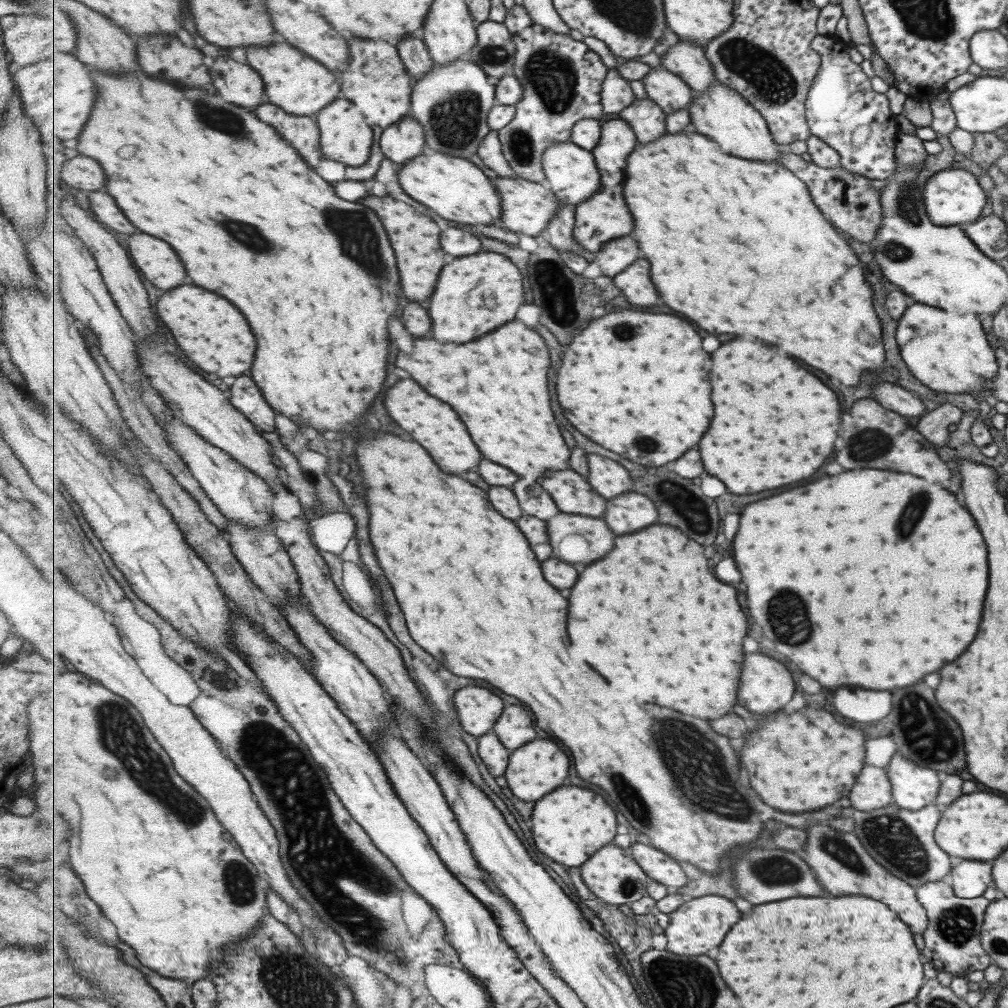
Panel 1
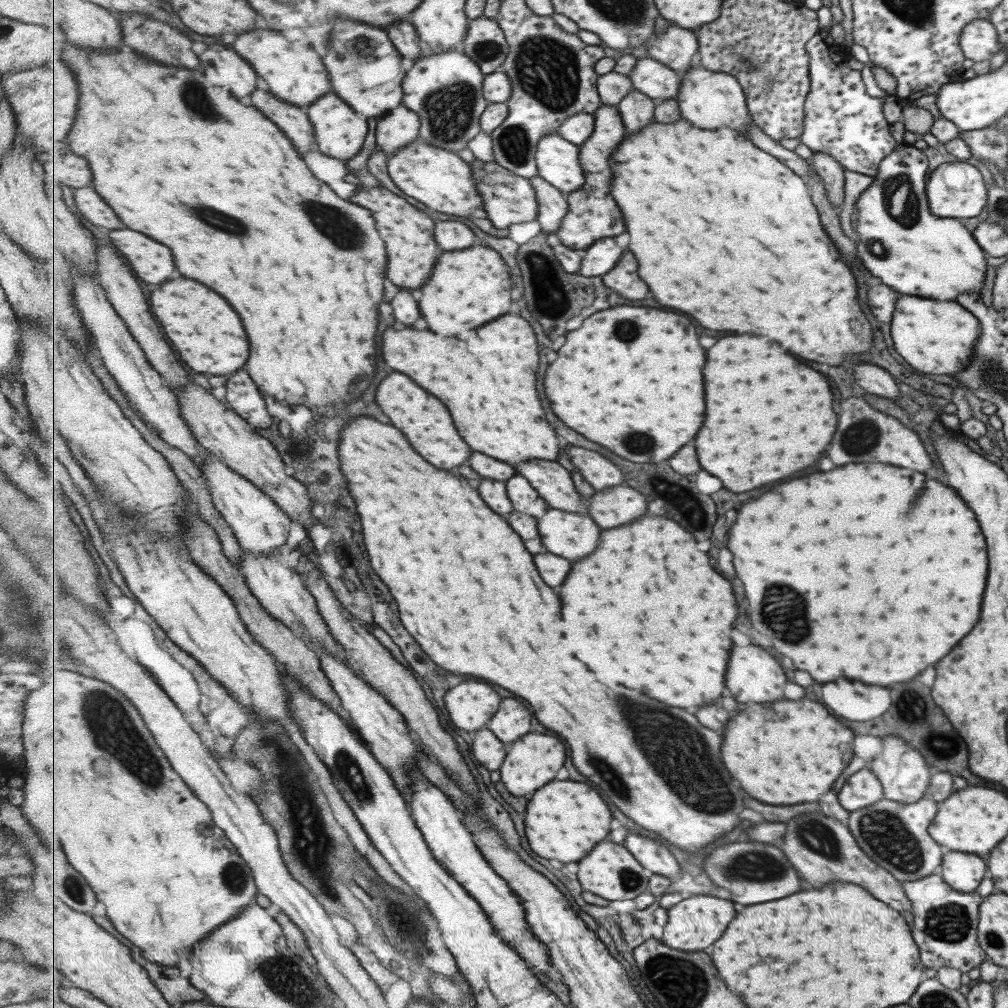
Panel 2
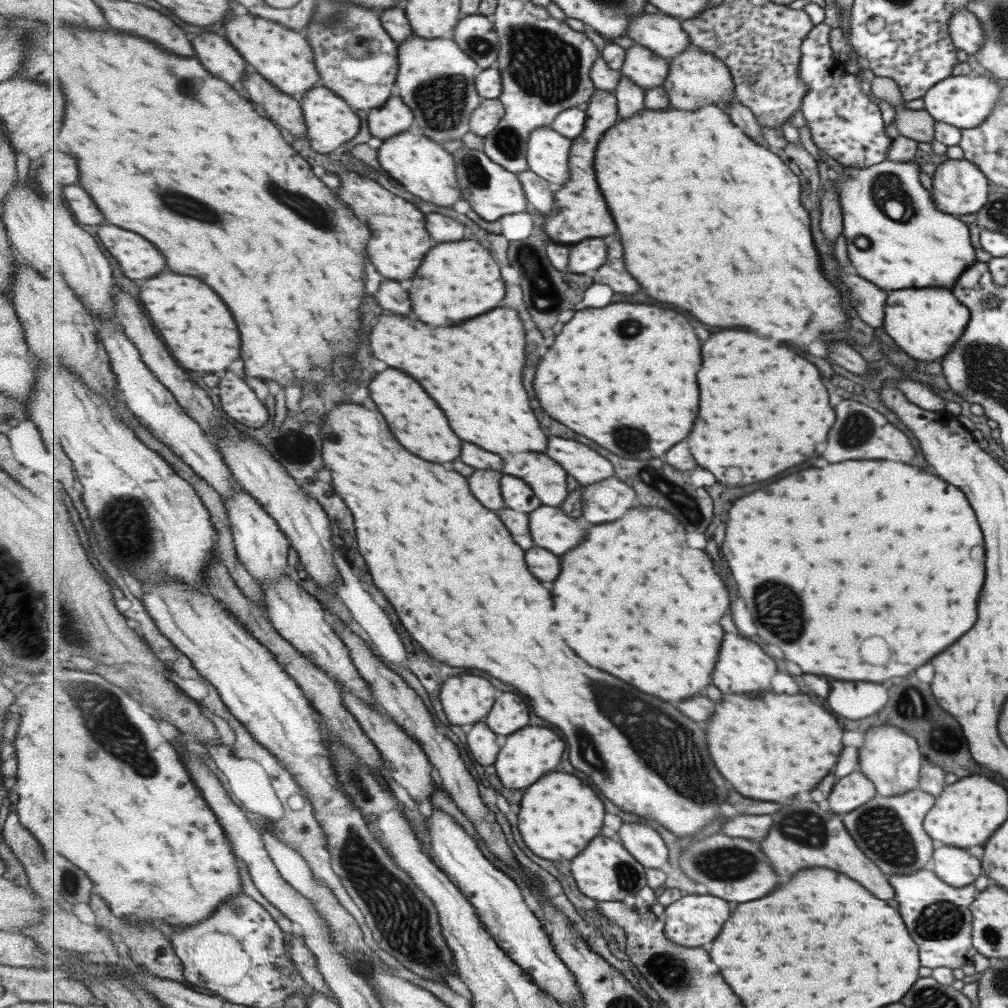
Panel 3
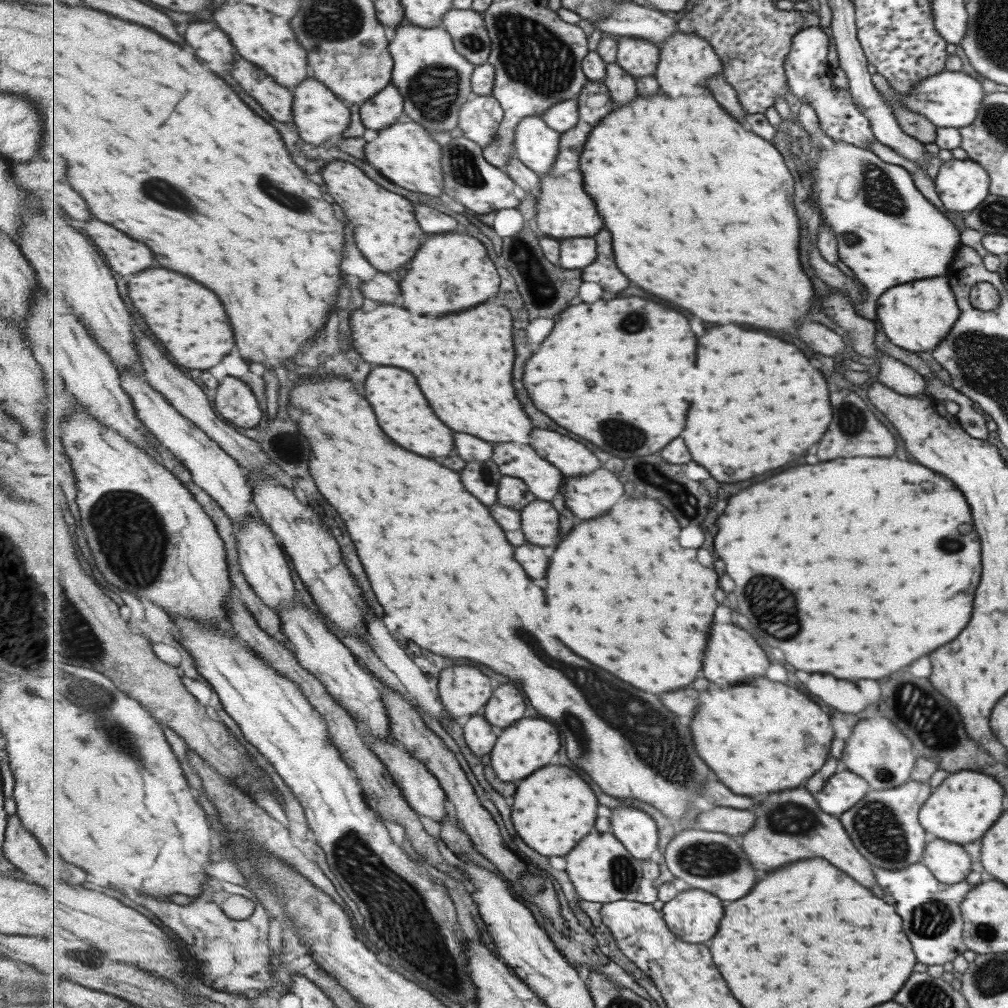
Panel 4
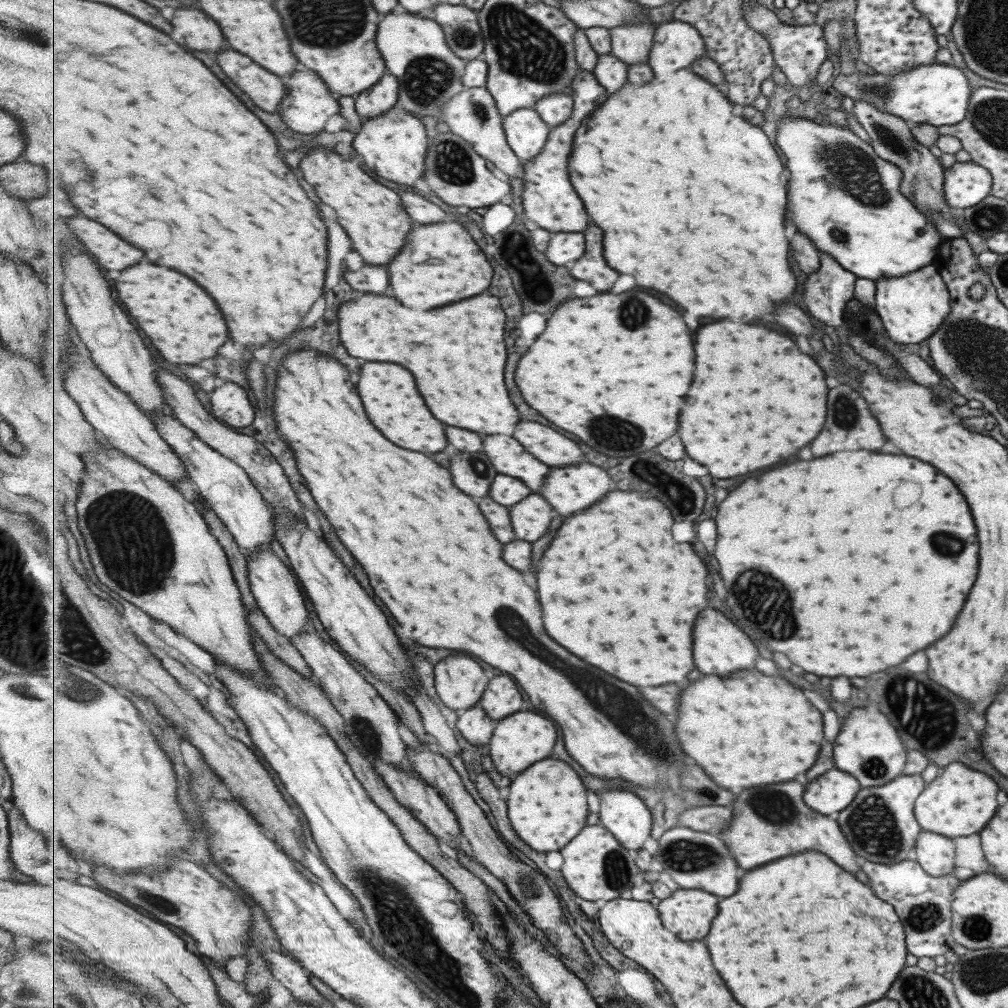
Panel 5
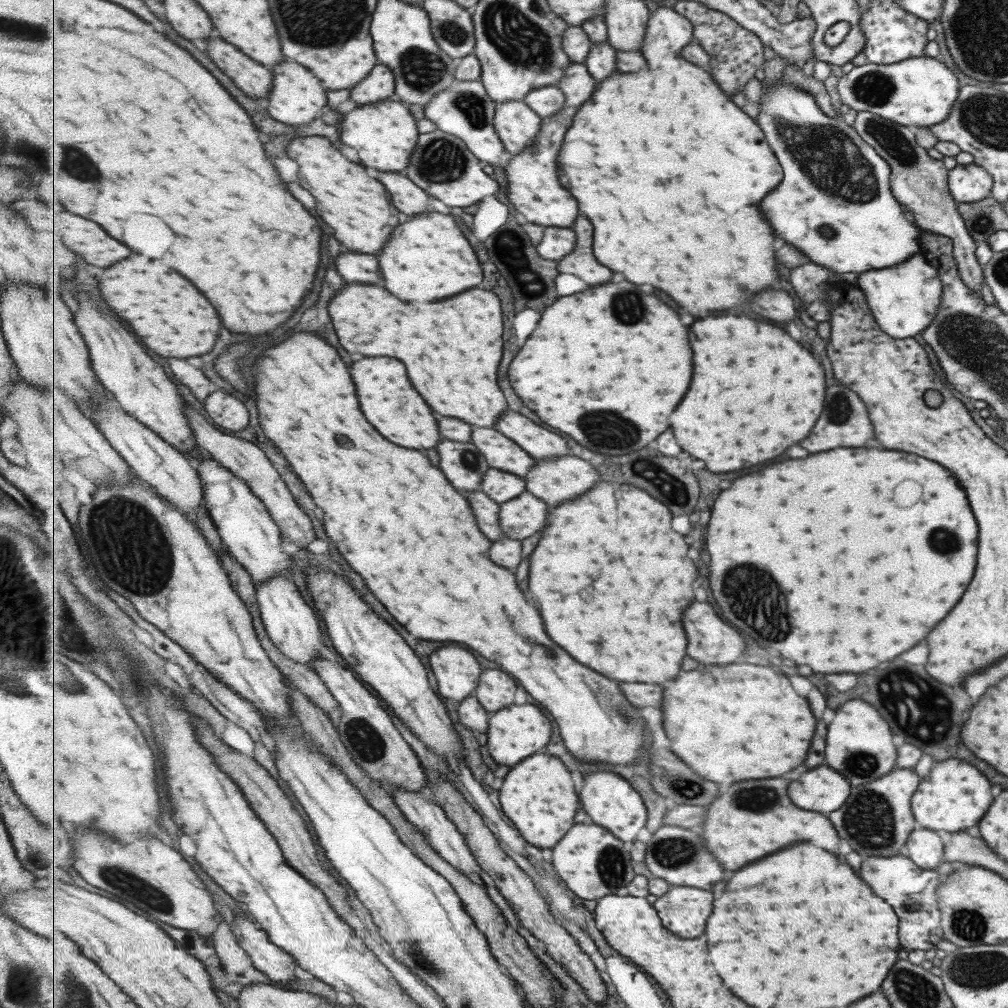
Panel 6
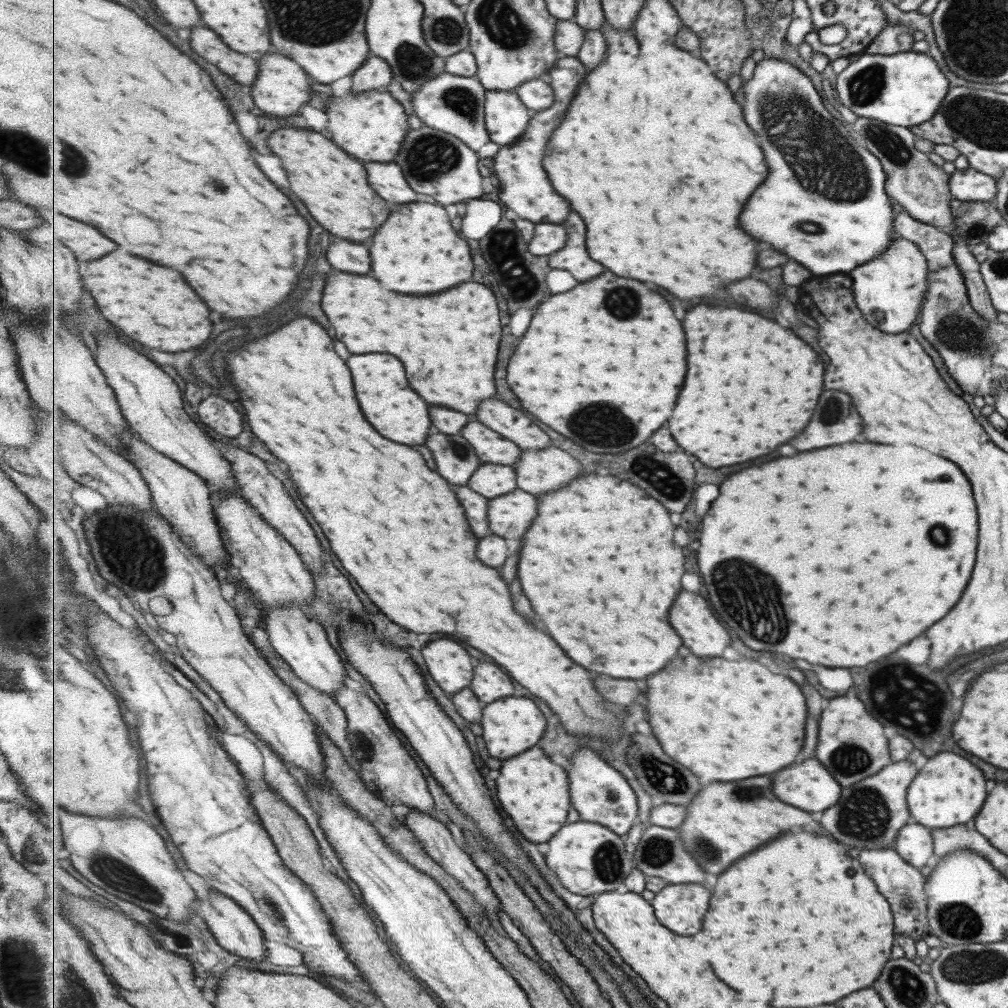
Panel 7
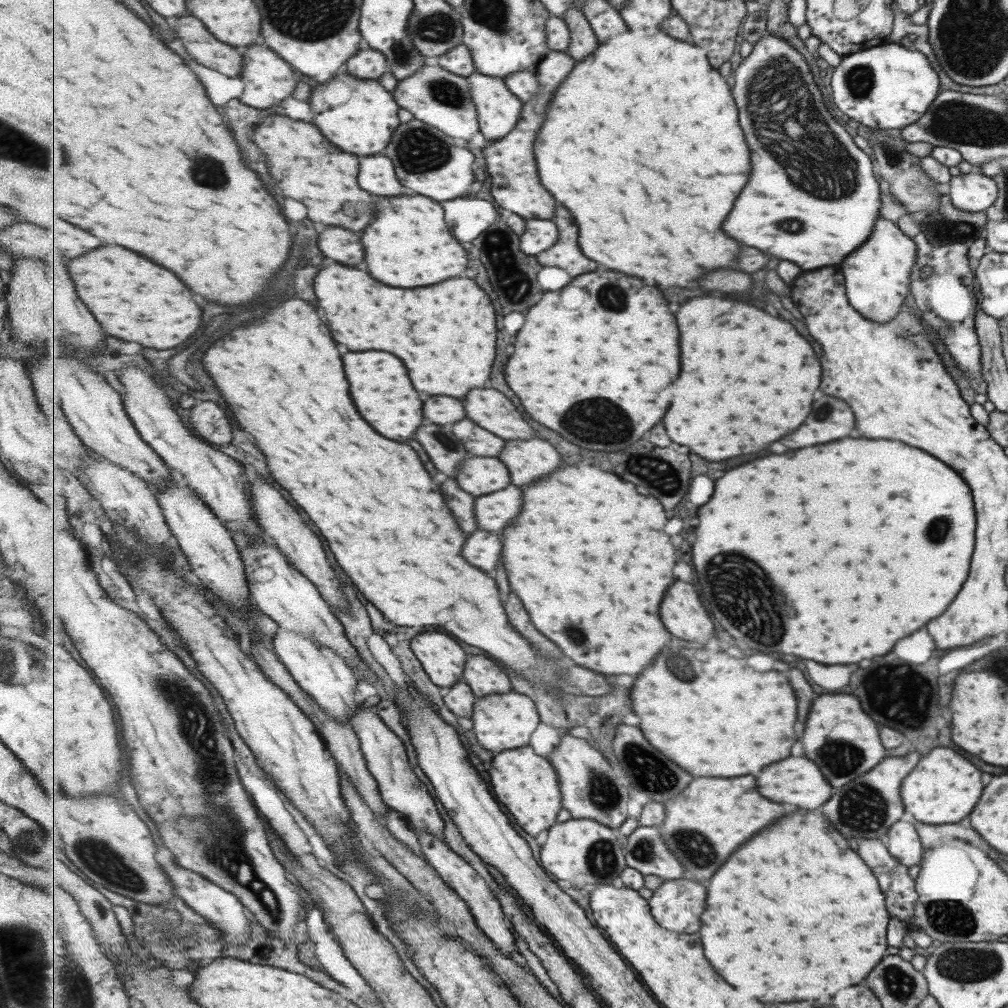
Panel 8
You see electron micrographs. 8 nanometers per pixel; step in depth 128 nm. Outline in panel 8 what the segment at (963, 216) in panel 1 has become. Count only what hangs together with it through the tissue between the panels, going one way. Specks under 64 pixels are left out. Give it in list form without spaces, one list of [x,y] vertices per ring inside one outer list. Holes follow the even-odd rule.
[[[980,172],[959,173],[948,183],[950,201],[959,210],[981,213],[996,199],[995,181]]]

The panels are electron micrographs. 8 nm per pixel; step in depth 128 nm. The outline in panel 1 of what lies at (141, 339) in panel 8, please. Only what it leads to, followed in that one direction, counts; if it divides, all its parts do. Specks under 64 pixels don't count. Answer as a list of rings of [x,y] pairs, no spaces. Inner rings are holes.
[[[179,286],[159,300],[159,314],[175,334],[185,354],[203,370],[215,372],[219,378],[243,376],[251,370],[257,352],[257,338],[241,314],[227,298],[199,286]]]

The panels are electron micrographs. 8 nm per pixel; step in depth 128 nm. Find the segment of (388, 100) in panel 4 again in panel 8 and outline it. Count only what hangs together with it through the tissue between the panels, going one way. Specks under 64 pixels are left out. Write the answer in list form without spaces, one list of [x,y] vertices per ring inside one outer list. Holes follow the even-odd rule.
[[[364,44],[358,54],[346,62],[345,71],[363,80],[379,80],[385,72],[390,71],[387,56],[379,50]]]

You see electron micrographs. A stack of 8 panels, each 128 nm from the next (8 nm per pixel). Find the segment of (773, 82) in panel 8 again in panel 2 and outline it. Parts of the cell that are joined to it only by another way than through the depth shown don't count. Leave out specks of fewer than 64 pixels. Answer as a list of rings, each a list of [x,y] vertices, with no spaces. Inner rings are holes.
[[[903,142],[896,143],[896,146],[891,150],[891,153],[887,155],[877,166],[877,174],[872,177],[870,185],[859,194],[857,201],[854,204],[854,211],[852,213],[852,230],[853,238],[855,240],[855,249],[857,249],[857,256],[861,258],[865,268],[869,270],[869,273],[873,274],[875,278],[879,278],[885,286],[897,290],[897,292],[903,292],[903,294],[909,294],[909,296],[919,296],[919,298],[931,298],[939,302],[955,301],[955,298],[959,294],[965,292],[965,294],[975,294],[980,296],[981,288],[983,288],[983,282],[985,282],[985,270],[987,270],[985,254],[979,248],[979,245],[975,242],[971,232],[967,231],[963,225],[961,225],[955,218],[939,218],[935,214],[931,214],[926,194],[925,194],[925,172],[927,172],[927,158],[921,150],[917,150],[912,145],[906,145]]]

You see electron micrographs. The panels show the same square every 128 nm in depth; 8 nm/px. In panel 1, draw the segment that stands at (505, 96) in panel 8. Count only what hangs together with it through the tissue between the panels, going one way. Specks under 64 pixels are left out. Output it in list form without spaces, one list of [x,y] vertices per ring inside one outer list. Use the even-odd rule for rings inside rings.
[[[559,142],[546,151],[543,158],[546,178],[551,189],[560,202],[567,204],[583,204],[589,198],[594,197],[602,189],[602,174],[599,171],[598,162],[593,151],[586,150],[578,144],[571,142]]]

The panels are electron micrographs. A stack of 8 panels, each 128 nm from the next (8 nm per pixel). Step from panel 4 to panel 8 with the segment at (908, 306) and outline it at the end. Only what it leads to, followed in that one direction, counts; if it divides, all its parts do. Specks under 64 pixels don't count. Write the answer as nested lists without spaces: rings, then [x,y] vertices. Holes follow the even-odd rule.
[[[877,214],[869,240],[850,254],[839,268],[845,279],[845,293],[850,305],[867,319],[879,324],[893,320],[902,301],[910,301],[909,278],[915,262],[915,243],[895,223]]]

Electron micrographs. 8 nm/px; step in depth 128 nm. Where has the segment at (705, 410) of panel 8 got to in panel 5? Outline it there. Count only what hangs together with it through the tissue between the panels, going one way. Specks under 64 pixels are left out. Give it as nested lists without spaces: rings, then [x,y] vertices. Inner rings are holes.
[[[721,320],[699,330],[695,350],[695,386],[687,406],[683,406],[679,434],[687,446],[689,456],[707,466],[715,478],[735,478],[781,464],[795,456],[803,446],[811,444],[811,440],[823,428],[827,400],[823,372],[811,360],[811,356],[799,350],[791,338],[771,332],[763,326]]]

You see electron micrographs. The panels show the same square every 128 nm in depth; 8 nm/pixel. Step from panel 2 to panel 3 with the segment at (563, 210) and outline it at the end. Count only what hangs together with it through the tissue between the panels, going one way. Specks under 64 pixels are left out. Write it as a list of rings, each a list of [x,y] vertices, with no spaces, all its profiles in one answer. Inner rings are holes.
[[[531,169],[519,173],[518,177],[522,179],[523,188],[531,204],[531,207],[539,211],[544,217],[549,216],[555,208],[555,189],[552,182],[539,176]]]

